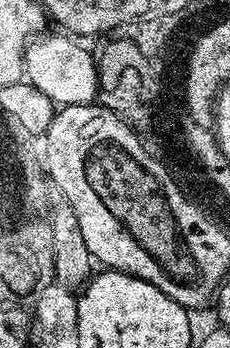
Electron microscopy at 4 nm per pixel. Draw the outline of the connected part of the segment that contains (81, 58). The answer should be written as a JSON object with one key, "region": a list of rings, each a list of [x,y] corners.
{"region":[[[40,35],[27,47],[23,54],[23,67],[26,80],[31,82],[37,91],[45,91],[56,106],[90,105],[96,100],[99,87],[99,74],[95,72],[96,58],[87,49],[78,45],[78,40],[67,35],[47,37]]]}

